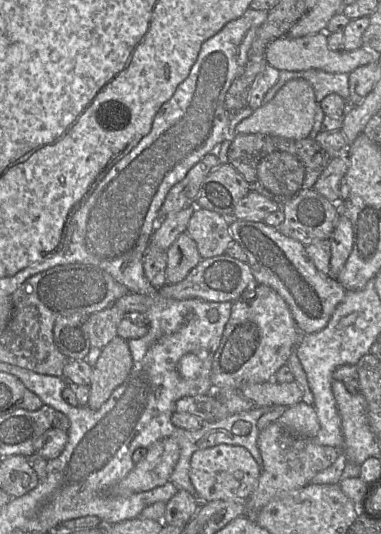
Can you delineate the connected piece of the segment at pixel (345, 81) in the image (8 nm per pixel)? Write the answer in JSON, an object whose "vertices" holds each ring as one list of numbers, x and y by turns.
{"vertices":[[321,70,280,71,279,79,265,94,262,105,269,103,290,80,304,79,313,87,316,104,330,94,338,94,348,103,349,77,346,73,327,73]]}

